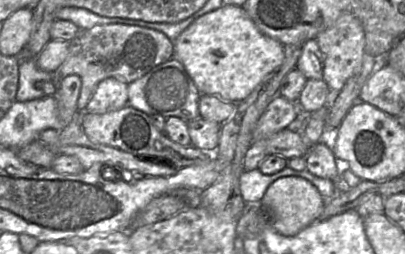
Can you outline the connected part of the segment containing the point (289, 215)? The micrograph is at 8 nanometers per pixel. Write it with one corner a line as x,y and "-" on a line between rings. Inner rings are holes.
289,176
276,180
268,187
261,205
269,213
274,230
284,236
294,236
312,225
321,215
326,202
311,182
302,177

